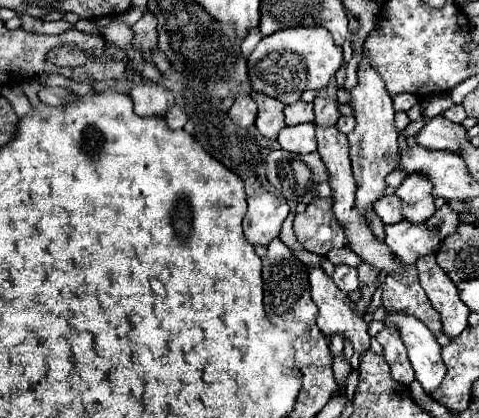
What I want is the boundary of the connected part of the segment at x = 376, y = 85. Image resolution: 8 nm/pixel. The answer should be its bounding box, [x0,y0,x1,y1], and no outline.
[348,59,400,219]

